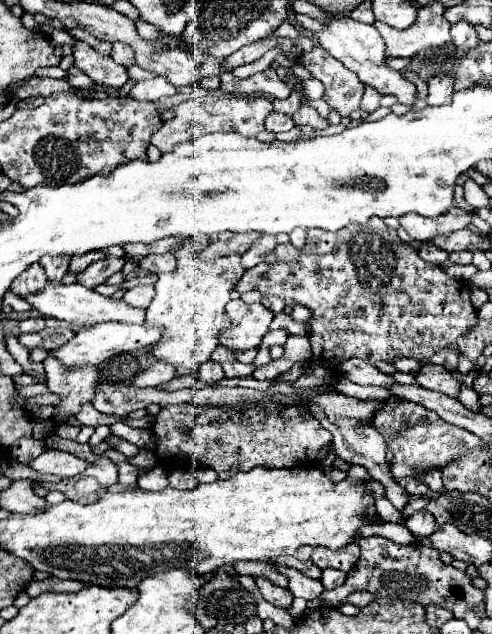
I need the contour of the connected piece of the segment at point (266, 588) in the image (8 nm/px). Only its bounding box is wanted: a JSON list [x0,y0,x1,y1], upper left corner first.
[255,577,293,609]

